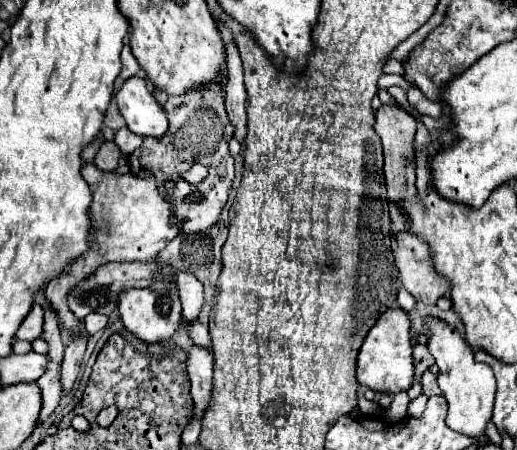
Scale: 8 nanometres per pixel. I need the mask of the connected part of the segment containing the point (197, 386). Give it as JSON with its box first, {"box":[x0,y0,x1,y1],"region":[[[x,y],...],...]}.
{"box":[186,347,214,421],"region":[[[194,347],[188,353],[186,359],[188,365],[188,375],[192,381],[192,399],[194,399],[194,417],[202,421],[206,409],[212,403],[212,391],[214,391],[214,379],[212,379],[212,369],[214,369],[214,357],[210,351]]]}

